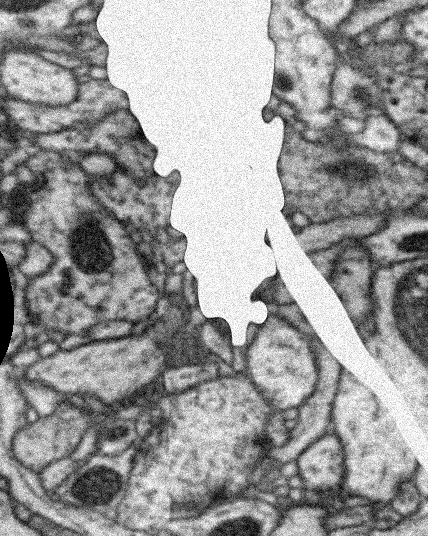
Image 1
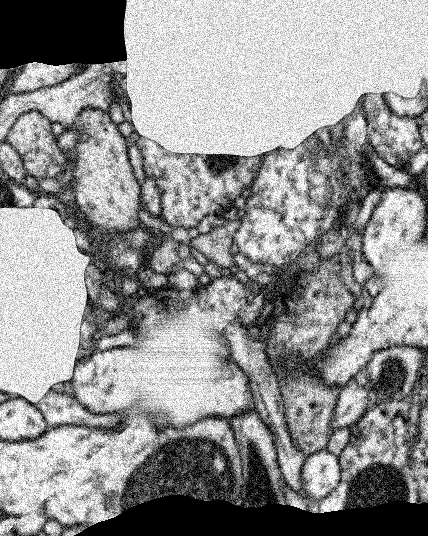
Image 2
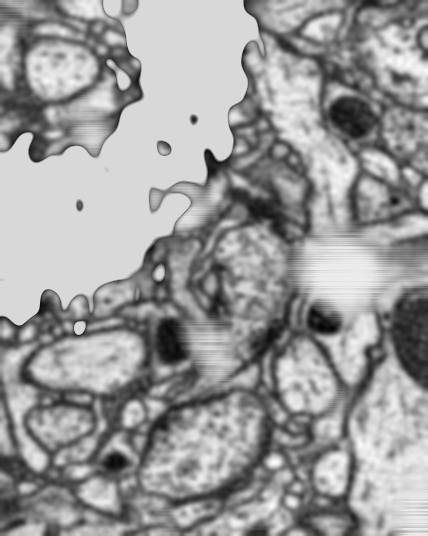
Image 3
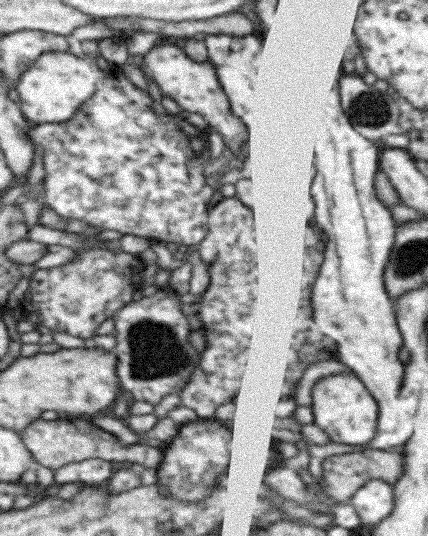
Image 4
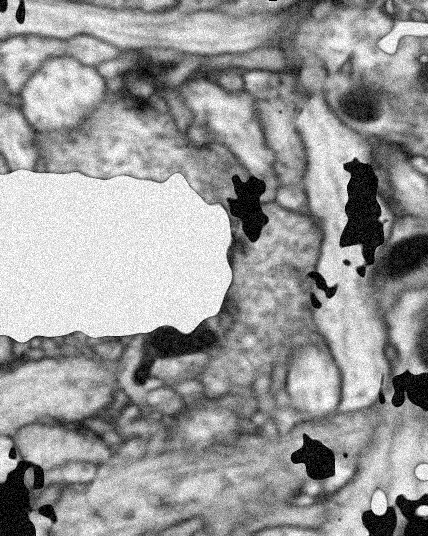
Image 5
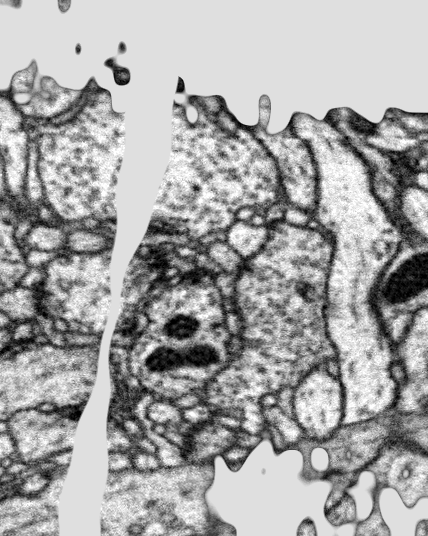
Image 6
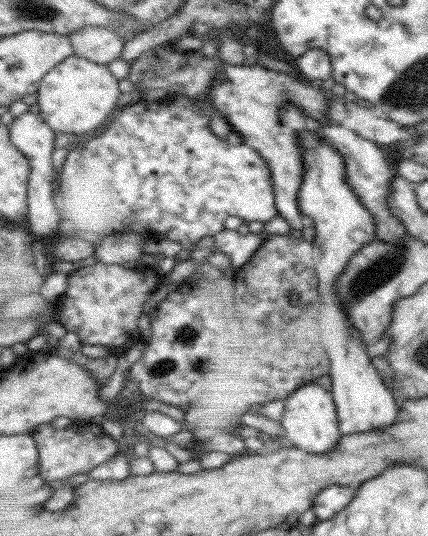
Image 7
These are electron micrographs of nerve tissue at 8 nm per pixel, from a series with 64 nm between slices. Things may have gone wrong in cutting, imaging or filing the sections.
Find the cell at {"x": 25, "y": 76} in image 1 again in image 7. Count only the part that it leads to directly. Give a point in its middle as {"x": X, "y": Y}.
{"x": 76, "y": 98}

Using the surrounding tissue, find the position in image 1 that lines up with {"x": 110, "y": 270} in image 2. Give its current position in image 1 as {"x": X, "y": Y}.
{"x": 185, "y": 355}

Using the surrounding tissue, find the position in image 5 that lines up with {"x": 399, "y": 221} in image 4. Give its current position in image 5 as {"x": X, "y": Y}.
{"x": 397, "y": 216}

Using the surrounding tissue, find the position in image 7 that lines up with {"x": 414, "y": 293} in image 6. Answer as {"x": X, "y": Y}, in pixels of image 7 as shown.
{"x": 388, "y": 280}

